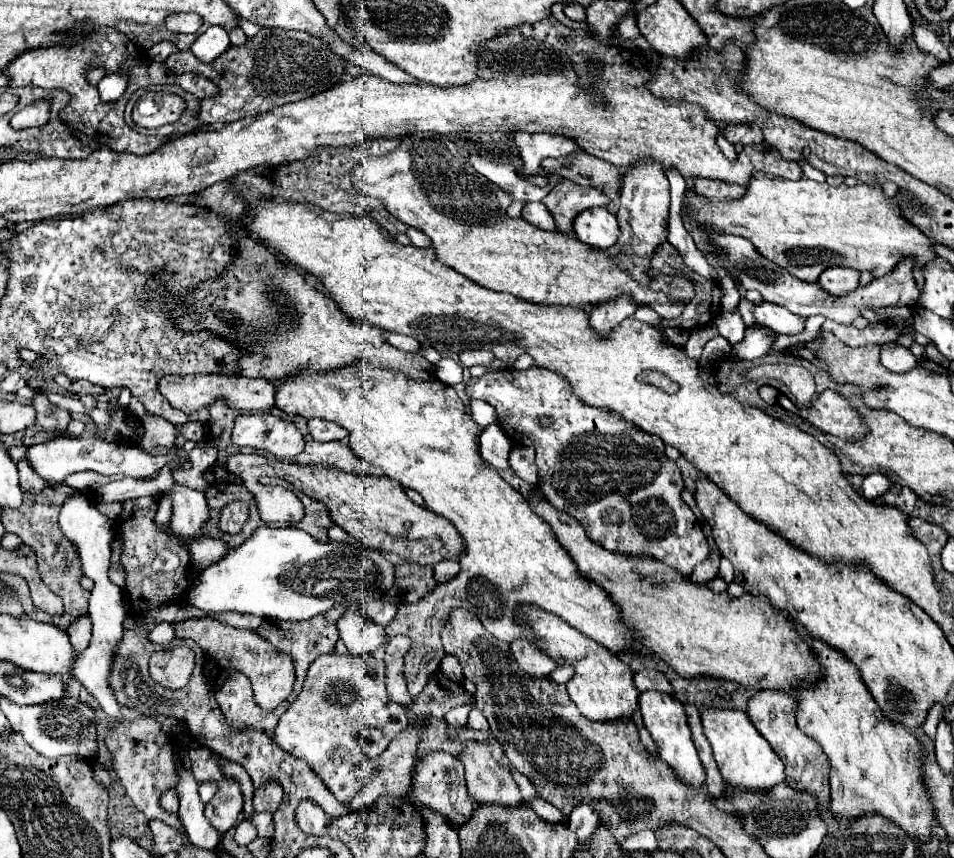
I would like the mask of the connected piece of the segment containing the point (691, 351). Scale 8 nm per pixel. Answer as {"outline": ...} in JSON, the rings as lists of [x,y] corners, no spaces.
{"outline":[[[704,328],[704,330],[692,330],[690,332],[690,336],[688,336],[688,342],[682,346],[682,350],[684,350],[684,354],[690,358],[690,360],[700,360],[700,354],[702,354],[702,350],[704,350],[704,344],[708,342],[708,332],[714,332],[712,328]]]}

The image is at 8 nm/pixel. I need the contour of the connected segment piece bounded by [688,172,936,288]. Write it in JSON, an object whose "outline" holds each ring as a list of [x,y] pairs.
{"outline":[[[752,172],[746,194],[738,200],[708,200],[692,192],[688,218],[700,224],[704,234],[748,238],[760,256],[806,282],[816,282],[830,266],[854,266],[872,270],[874,276],[884,276],[898,260],[912,256],[916,260],[914,276],[918,288],[922,288],[920,268],[936,254],[930,250],[930,238],[900,214],[904,198],[908,196],[896,194],[894,200],[886,200],[882,186],[828,186],[806,176],[792,182]]]}

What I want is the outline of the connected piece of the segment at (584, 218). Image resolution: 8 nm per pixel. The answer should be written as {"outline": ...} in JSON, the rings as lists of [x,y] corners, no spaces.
{"outline":[[[588,208],[580,212],[574,220],[574,232],[582,242],[602,250],[610,248],[620,236],[618,220],[608,208]]]}

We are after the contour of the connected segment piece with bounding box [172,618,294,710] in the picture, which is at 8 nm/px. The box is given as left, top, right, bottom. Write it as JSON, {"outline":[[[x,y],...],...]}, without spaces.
{"outline":[[[210,618],[176,622],[176,624],[172,624],[172,628],[174,628],[174,634],[178,638],[192,638],[198,646],[202,646],[206,656],[210,656],[216,666],[236,668],[236,670],[244,672],[252,682],[254,700],[258,706],[262,706],[266,710],[274,710],[292,692],[294,664],[292,664],[290,656],[286,656],[282,652],[278,654],[278,650],[272,644],[268,644],[268,640],[256,636],[256,632],[240,630],[240,628],[228,626],[228,624],[220,624],[218,620],[210,620]]]}

